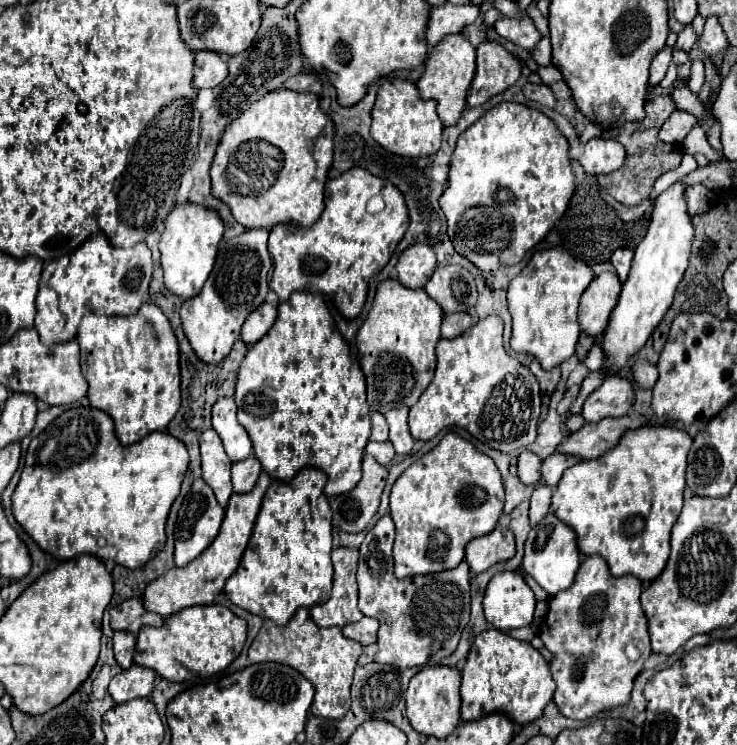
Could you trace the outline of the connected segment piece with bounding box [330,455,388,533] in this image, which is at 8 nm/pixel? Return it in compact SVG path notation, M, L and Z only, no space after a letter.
M366 455L360 483L352 491L334 497L330 503L334 511L334 527L346 533L362 531L378 511L386 479L388 469L380 465L372 455Z

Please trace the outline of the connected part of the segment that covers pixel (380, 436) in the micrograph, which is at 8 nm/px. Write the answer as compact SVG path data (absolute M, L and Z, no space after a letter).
M372 411L372 441L386 441L388 439L388 423L382 413Z

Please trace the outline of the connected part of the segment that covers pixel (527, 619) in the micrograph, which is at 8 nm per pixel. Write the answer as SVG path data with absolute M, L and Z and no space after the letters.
M496 573L484 595L484 617L500 631L532 623L534 593L520 573Z

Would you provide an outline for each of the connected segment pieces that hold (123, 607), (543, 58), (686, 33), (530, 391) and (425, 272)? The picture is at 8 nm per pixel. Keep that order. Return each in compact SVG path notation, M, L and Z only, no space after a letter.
M132 597L132 599L122 601L118 607L114 607L110 611L110 617L112 617L110 625L114 631L120 629L120 631L138 633L142 625L152 625L152 627L164 625L164 617L146 611L140 597Z
M542 37L542 41L536 43L536 49L530 49L532 59L538 65L550 65L552 63L552 49L550 49L550 39Z
M686 25L686 27L682 29L682 33L678 35L678 43L676 43L676 47L684 49L684 51L690 51L692 45L696 43L696 39L698 39L698 35L696 35L694 27L692 27L692 25Z
M490 315L460 337L438 341L434 379L409 410L408 425L414 439L430 441L450 425L464 427L472 437L502 453L520 451L536 439L540 387L530 369L506 353L502 329L500 317Z
M416 243L398 257L396 277L404 287L420 289L432 277L434 269L436 269L436 255L432 247Z

